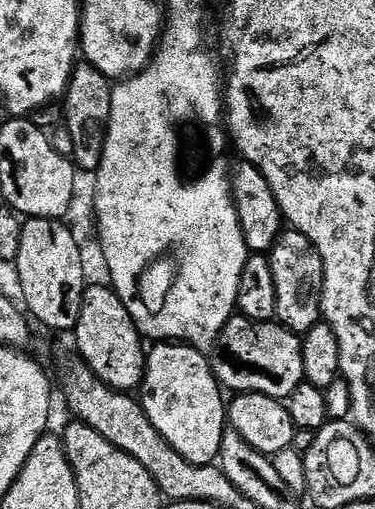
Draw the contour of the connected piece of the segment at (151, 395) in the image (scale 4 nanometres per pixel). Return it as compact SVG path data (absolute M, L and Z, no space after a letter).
M158 341L149 348L140 402L148 421L180 457L198 467L211 466L221 456L222 438L228 430L228 403L214 376L209 358L199 348L177 341Z

